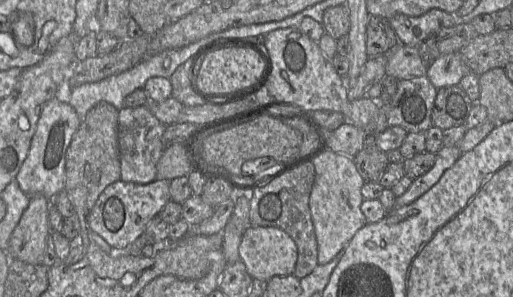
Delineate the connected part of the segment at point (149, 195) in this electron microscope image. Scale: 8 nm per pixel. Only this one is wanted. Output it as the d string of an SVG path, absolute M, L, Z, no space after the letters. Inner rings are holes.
M154 180L147 184L116 181L105 188L88 216L88 225L100 235L115 252L125 252L142 233L170 198L170 181Z

